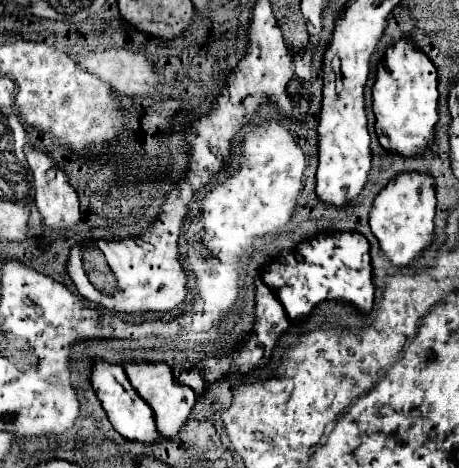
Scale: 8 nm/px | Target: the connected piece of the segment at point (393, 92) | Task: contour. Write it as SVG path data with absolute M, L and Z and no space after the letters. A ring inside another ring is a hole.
M395 40L377 64L373 94L375 132L383 148L403 156L415 156L431 148L437 124L437 72L411 40Z

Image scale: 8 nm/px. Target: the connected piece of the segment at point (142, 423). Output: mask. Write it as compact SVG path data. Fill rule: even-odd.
M97 358L91 364L91 380L89 380L97 400L101 400L103 410L107 412L109 422L113 424L113 428L127 440L141 440L141 442L155 442L159 432L155 426L155 418L151 408L147 406L147 402L141 400L141 396L135 392L135 388L131 388L131 382L127 380L127 374L123 370L123 366L119 364L107 364L105 360Z

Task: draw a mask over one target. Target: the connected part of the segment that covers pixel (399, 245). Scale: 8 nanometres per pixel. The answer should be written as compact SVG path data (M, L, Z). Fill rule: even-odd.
M419 172L397 174L373 200L369 212L371 232L377 236L381 250L397 266L409 266L433 240L435 218L435 180Z

